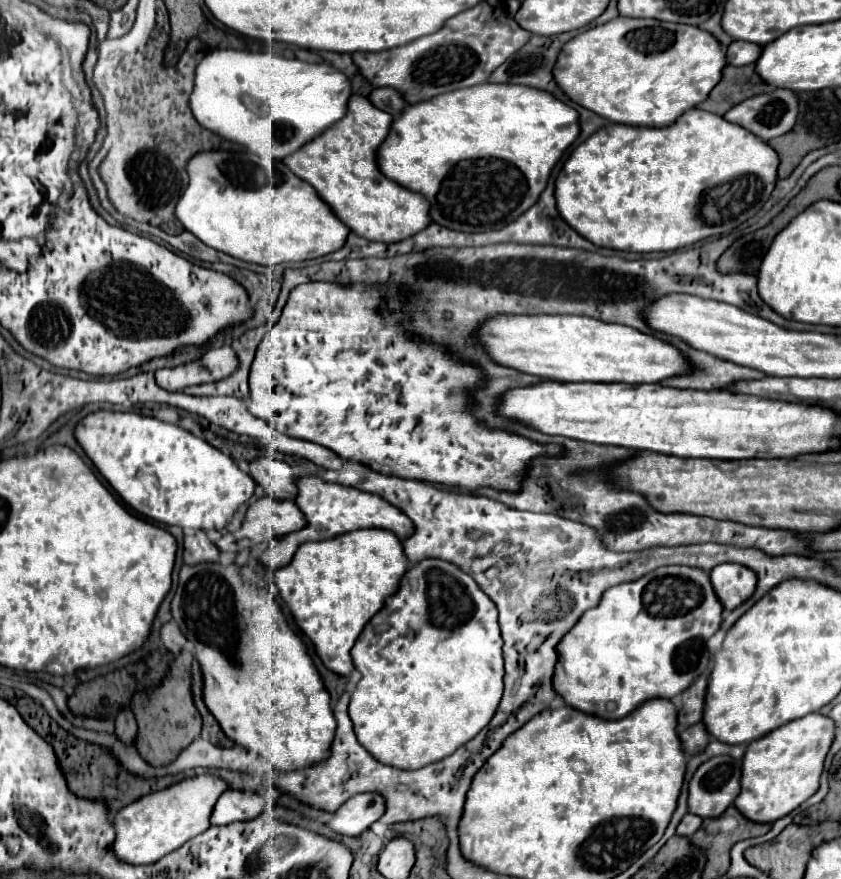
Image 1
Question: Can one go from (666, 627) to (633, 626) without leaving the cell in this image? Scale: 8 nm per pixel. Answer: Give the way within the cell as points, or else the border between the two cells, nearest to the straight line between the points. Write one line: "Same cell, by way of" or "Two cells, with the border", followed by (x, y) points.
Same cell, by way of (669, 632)

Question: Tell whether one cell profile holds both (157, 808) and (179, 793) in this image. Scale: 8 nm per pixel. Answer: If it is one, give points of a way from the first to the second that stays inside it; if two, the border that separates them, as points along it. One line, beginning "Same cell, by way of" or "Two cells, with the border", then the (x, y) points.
Same cell, by way of (163, 798)

